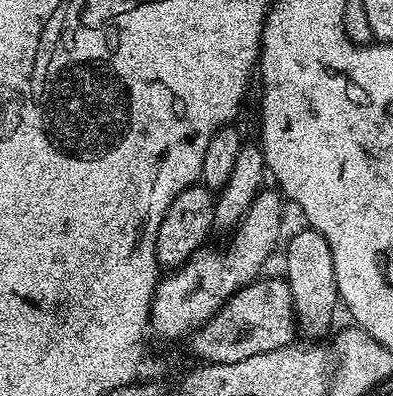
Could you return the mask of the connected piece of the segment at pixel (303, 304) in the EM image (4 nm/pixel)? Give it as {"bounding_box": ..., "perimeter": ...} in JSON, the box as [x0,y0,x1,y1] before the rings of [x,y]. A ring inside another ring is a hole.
{"bounding_box":[285,228,338,338],"perimeter":[[[302,228],[293,235],[285,250],[285,281],[291,290],[294,319],[300,335],[317,338],[329,328],[333,320],[333,307],[338,307],[334,259],[327,240],[318,231]]]}

